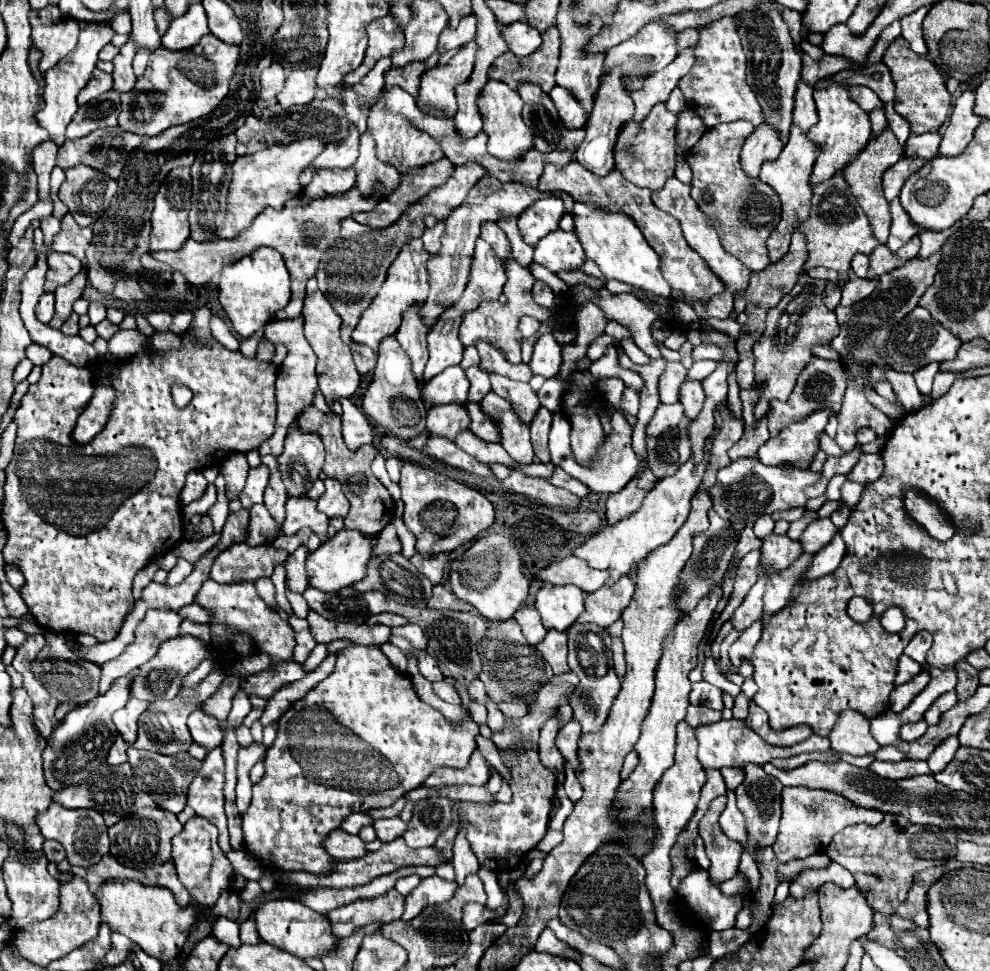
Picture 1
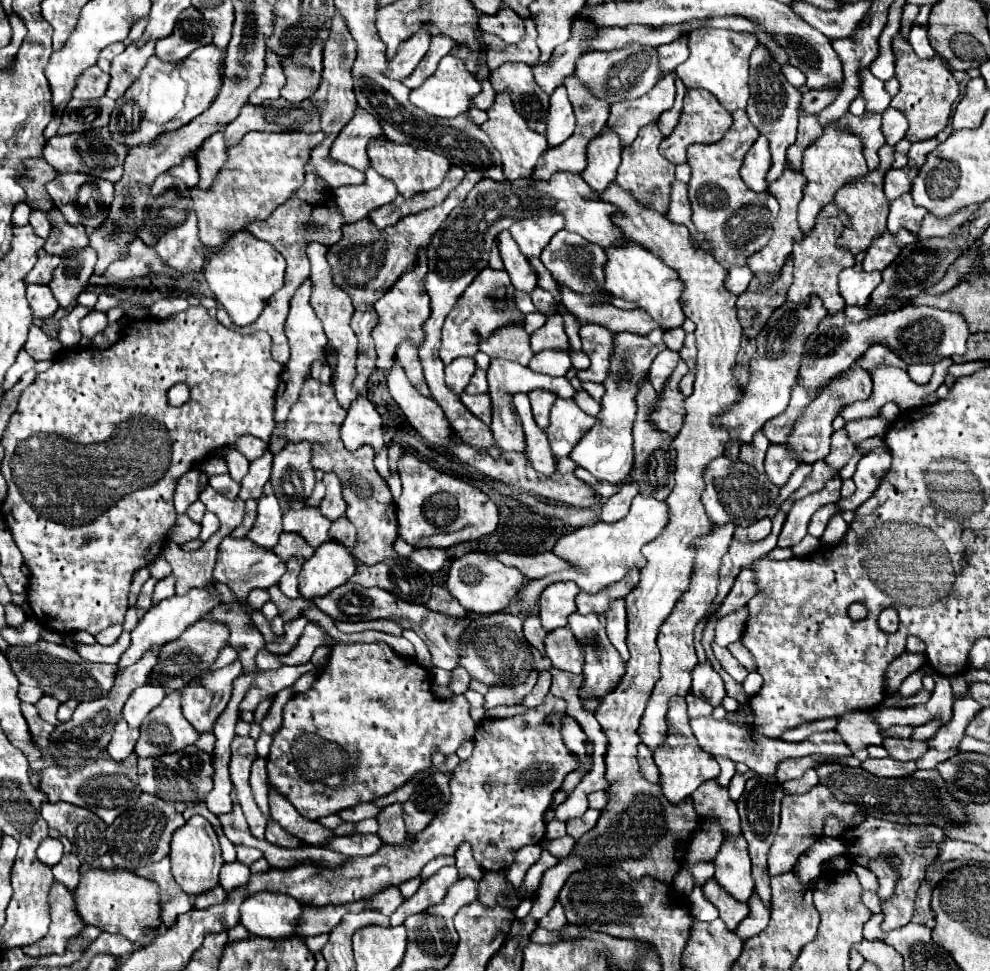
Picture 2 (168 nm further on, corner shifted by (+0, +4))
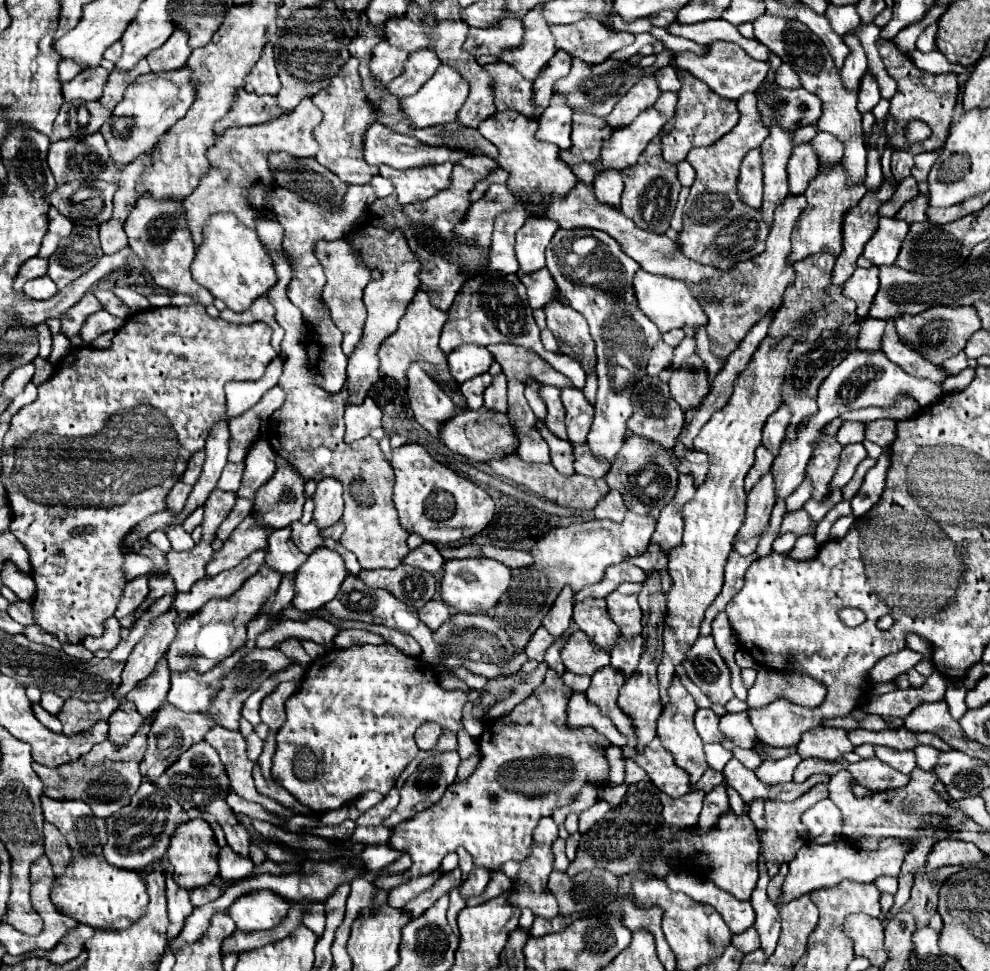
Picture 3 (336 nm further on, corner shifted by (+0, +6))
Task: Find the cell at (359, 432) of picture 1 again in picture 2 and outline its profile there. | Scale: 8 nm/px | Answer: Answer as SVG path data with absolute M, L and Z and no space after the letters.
M358 396L350 404L340 430L340 438L348 450L356 450L368 444L374 448L376 454L380 454L386 448L382 436L382 418L368 398Z

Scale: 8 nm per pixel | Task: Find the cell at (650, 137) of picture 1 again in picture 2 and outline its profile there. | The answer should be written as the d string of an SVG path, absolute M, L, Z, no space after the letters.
M652 122L648 126L644 126L644 130L640 130L640 134L636 136L636 140L622 148L622 162L618 166L618 178L616 182L630 190L640 202L650 204L652 208L656 208L658 212L666 212L668 208L668 196L670 196L670 184L674 180L674 164L668 162L660 152L658 146L664 140L658 122Z

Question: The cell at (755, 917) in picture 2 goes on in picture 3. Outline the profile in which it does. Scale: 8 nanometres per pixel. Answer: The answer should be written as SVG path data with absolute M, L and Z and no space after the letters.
M752 926L752 928L746 930L744 934L736 934L736 936L732 936L732 944L736 944L736 948L738 948L740 952L744 952L744 954L758 950L758 948L760 948L760 938L758 938L756 928Z

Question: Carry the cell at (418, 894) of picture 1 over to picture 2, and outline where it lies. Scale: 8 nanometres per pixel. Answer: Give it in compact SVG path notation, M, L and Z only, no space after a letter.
M446 866L446 868L438 870L434 876L430 876L428 880L424 880L420 884L418 892L412 898L402 902L402 906L390 916L390 924L400 926L408 916L424 912L428 906L440 904L442 898L446 896L446 892L448 892L448 888L456 882L458 882L456 866Z

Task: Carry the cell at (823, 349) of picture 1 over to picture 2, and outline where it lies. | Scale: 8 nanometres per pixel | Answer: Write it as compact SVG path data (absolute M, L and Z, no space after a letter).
M910 304L896 312L880 314L864 322L848 322L848 318L844 318L844 314L838 312L834 316L826 316L820 322L816 334L808 338L808 348L802 358L798 382L812 390L820 390L820 386L826 386L836 374L848 370L850 364L856 358L860 358L860 354L864 354L870 344L888 346L906 364L918 362L934 364L952 354L964 354L968 336L970 336L968 326L960 314L938 310L932 306Z

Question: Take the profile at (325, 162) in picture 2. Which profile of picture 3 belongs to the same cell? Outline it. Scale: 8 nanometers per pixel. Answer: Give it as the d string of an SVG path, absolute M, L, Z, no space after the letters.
M350 58L340 74L332 78L332 84L312 100L324 114L324 120L316 128L316 140L320 144L316 160L348 184L368 184L370 178L378 174L378 166L368 166L368 162L364 160L364 132L368 130L368 124L376 122L376 108L372 108L372 104L368 104L368 98L364 96L362 80L358 74L358 60Z

